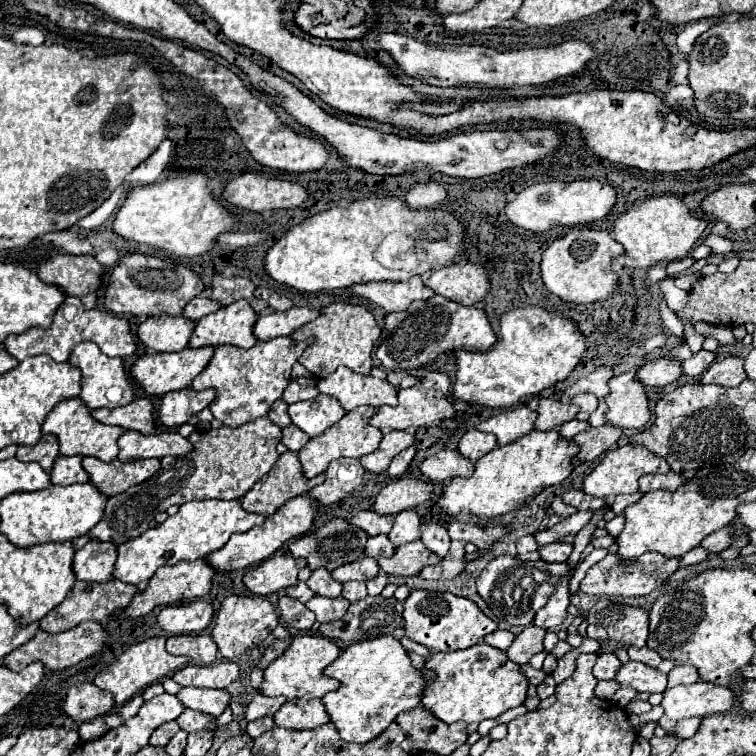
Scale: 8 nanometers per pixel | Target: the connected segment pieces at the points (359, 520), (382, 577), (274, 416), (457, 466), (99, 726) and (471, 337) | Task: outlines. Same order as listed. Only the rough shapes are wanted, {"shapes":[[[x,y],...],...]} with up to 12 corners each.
{"shapes":[[[360,511],[350,523],[364,529],[368,535],[388,533],[392,515],[376,511]],[[386,573],[368,581],[368,595],[380,595],[388,583]],[[280,399],[268,411],[274,425],[288,427],[288,405]],[[452,449],[420,463],[430,481],[470,477],[474,463]],[[104,717],[78,727],[82,741],[98,739],[108,731]],[[440,295],[384,317],[376,357],[418,369],[456,349],[490,349],[482,309]]]}

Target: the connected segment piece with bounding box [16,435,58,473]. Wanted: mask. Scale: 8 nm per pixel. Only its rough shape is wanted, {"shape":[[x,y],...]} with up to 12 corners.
{"shape":[[52,435],[32,447],[20,445],[16,459],[36,461],[50,473],[58,457]]}

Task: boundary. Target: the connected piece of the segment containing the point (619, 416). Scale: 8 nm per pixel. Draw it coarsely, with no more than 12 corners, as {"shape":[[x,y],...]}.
{"shape":[[630,369],[610,381],[606,421],[642,429],[650,421],[644,387]]}

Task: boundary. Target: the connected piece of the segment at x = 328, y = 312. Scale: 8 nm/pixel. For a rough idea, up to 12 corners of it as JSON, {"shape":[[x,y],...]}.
{"shape":[[332,303],[292,333],[314,337],[300,363],[368,375],[380,337],[362,305]]}

